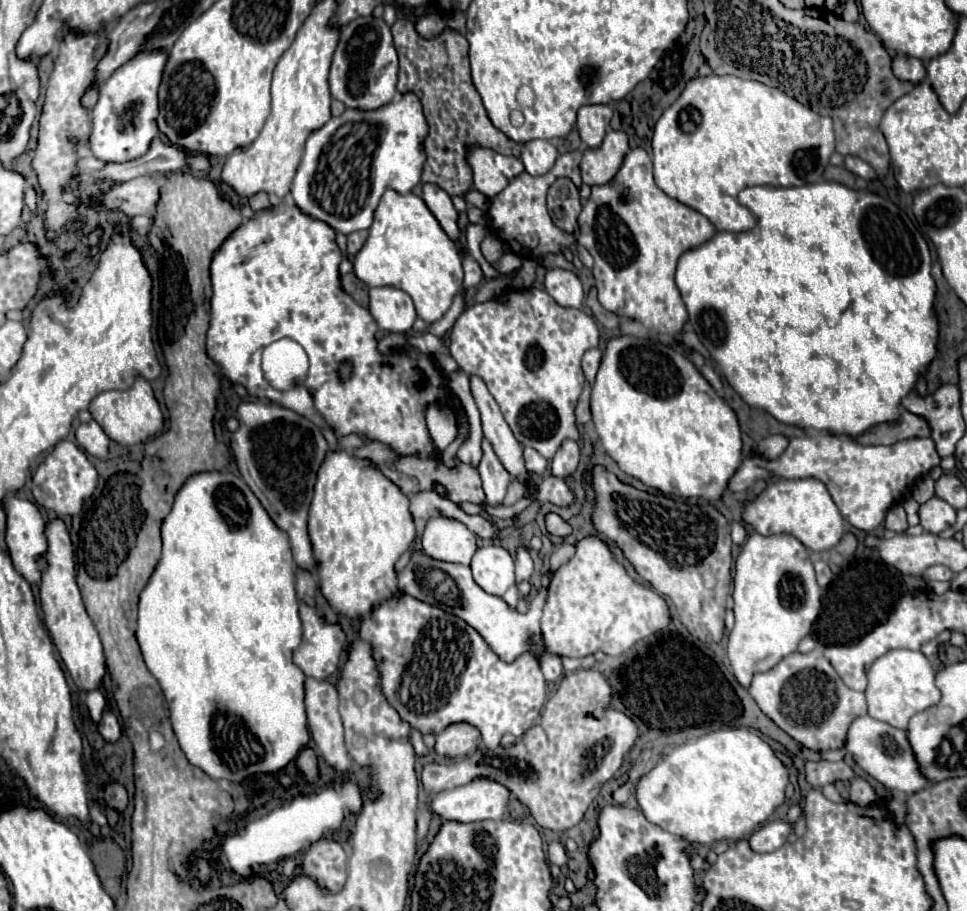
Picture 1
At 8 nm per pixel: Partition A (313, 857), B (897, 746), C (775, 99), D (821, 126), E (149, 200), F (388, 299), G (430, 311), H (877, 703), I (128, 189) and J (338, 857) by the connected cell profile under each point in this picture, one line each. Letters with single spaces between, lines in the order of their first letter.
A J
B
C D
E I
F
G
H

